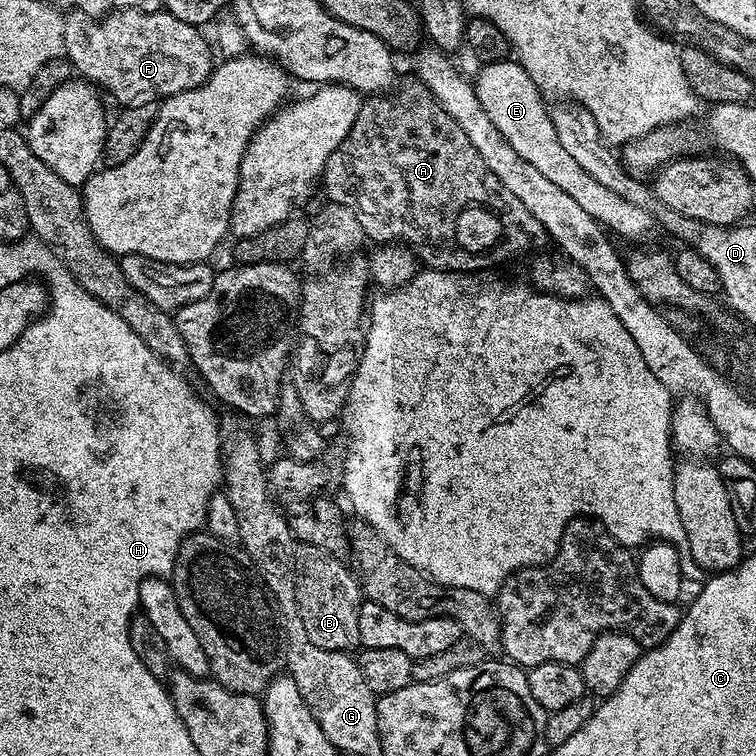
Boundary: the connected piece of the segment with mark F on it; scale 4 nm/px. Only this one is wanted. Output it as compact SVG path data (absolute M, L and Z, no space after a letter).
M121 8L99 18L73 11L64 21L64 50L73 69L85 81L99 86L105 93L108 91L117 100L117 105L151 104L157 99L155 96L167 98L179 92L201 88L211 78L214 67L213 49L210 44L208 49L200 32L203 31L197 25L182 22L179 18L174 18L174 14L163 10L143 12Z

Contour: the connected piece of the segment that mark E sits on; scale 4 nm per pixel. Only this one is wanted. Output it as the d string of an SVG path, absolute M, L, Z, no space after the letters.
M509 58L483 65L472 85L483 110L490 117L490 122L493 122L502 136L510 142L510 146L514 147L526 162L537 167L554 186L566 191L586 214L603 225L607 231L618 238L620 236L628 240L640 240L655 230L656 223L652 213L628 202L621 195L595 181L567 153L558 141L551 111L547 103L542 102L540 89L519 61Z

